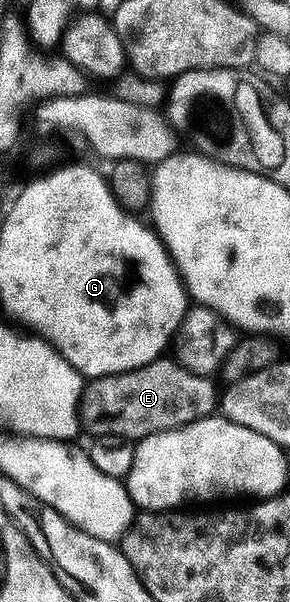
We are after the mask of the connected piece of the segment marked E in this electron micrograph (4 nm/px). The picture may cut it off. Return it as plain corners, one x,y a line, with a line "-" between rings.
161,358
141,368
126,370
118,374
97,376
89,379
80,393
78,407
80,422
81,425
88,427
89,424
90,427
97,428
95,430
97,433
125,436
130,441
139,442
155,432
181,428
183,424
213,415
218,408
218,388
216,392
212,382
207,376
199,376
186,370
172,358

